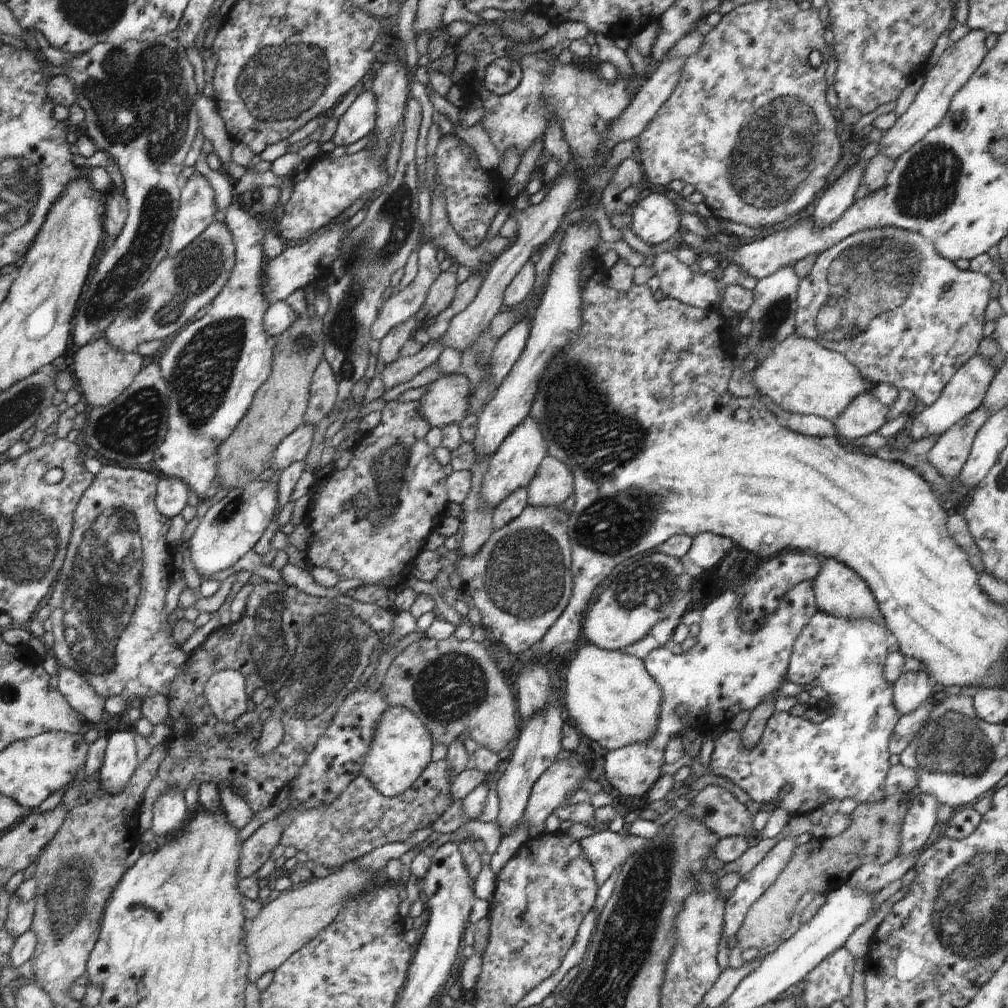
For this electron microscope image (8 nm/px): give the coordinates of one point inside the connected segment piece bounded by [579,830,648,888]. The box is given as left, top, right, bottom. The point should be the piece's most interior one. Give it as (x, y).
(606, 850)

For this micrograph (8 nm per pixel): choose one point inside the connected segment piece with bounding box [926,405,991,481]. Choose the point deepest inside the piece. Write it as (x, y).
(949, 454)

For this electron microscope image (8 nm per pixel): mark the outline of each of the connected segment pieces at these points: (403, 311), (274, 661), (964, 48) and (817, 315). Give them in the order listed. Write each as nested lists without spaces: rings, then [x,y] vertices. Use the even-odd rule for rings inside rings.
[[[423,240],[418,251],[418,272],[414,280],[397,294],[383,299],[378,316],[372,323],[370,334],[374,344],[397,324],[408,320],[422,308],[432,283],[438,278],[440,263],[436,259],[438,248],[432,240]]]
[[[269,581],[261,584],[256,583],[253,586],[250,596],[248,597],[243,617],[240,618],[238,622],[231,622],[230,624],[223,626],[221,629],[216,629],[209,634],[206,640],[191,653],[187,674],[185,673],[180,679],[176,679],[171,685],[171,691],[167,696],[167,699],[169,700],[169,724],[171,728],[170,735],[168,737],[167,755],[166,758],[160,763],[158,772],[155,774],[155,777],[152,779],[152,782],[150,782],[149,787],[143,794],[143,800],[139,806],[138,834],[140,836],[143,835],[144,832],[151,827],[154,801],[165,790],[176,787],[182,794],[184,794],[190,783],[200,784],[201,782],[213,782],[217,786],[220,780],[228,780],[229,786],[233,789],[229,780],[230,774],[236,778],[236,782],[238,782],[240,786],[244,786],[244,788],[246,788],[246,796],[244,800],[246,801],[246,804],[250,806],[250,810],[252,810],[252,812],[257,813],[258,811],[267,809],[272,803],[274,803],[276,796],[284,788],[284,786],[288,786],[288,782],[296,778],[298,769],[305,763],[306,757],[310,754],[310,751],[317,743],[317,738],[329,727],[329,722],[332,720],[332,717],[335,715],[338,707],[343,703],[343,700],[346,696],[348,696],[348,693],[352,692],[356,688],[358,682],[360,682],[360,676],[366,672],[366,666],[368,666],[369,659],[371,658],[376,645],[379,644],[379,640],[379,636],[370,628],[370,625],[365,623],[360,617],[354,615],[346,605],[337,604],[333,601],[333,599],[328,597],[317,597],[306,594],[305,592],[298,590],[296,587],[287,585],[286,583],[271,583]],[[226,669],[238,671],[245,678],[248,710],[252,710],[252,712],[254,712],[256,716],[262,718],[262,720],[270,718],[272,714],[280,714],[280,720],[282,720],[285,734],[282,742],[272,752],[272,754],[274,756],[278,756],[278,758],[268,758],[268,762],[252,762],[252,754],[228,754],[228,752],[222,752],[223,741],[220,734],[218,734],[218,730],[219,727],[226,725],[220,725],[220,722],[213,715],[205,697],[205,684],[212,674],[225,671]]]
[[[972,29],[956,42],[944,50],[938,62],[927,72],[924,77],[924,84],[915,96],[914,101],[902,116],[898,117],[894,125],[889,128],[886,135],[879,142],[878,153],[893,158],[897,158],[906,152],[911,146],[914,146],[923,136],[926,136],[930,129],[937,127],[944,118],[946,111],[949,109],[952,97],[967,80],[970,80],[972,73],[978,68],[978,65],[986,56],[986,46],[984,41],[988,37],[986,31],[982,29]]]
[[[878,227],[875,229],[866,229],[858,231],[838,244],[826,249],[822,254],[816,256],[816,260],[807,275],[799,280],[797,288],[797,309],[795,312],[796,334],[811,338],[818,341],[823,347],[836,350],[843,354],[864,377],[872,379],[876,384],[890,383],[898,390],[906,388],[910,390],[918,400],[924,402],[926,407],[932,406],[946,388],[946,384],[954,376],[954,373],[967,361],[971,356],[976,355],[978,345],[983,339],[982,331],[985,323],[985,310],[990,302],[988,297],[992,281],[987,274],[975,273],[967,269],[961,270],[941,254],[938,254],[934,245],[921,234],[901,229],[898,227]]]

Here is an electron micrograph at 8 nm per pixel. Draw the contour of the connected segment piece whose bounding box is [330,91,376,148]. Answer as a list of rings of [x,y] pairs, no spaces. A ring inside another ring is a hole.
[[[368,91],[358,96],[338,119],[337,131],[330,146],[346,146],[358,142],[375,127],[376,103],[374,95]]]

